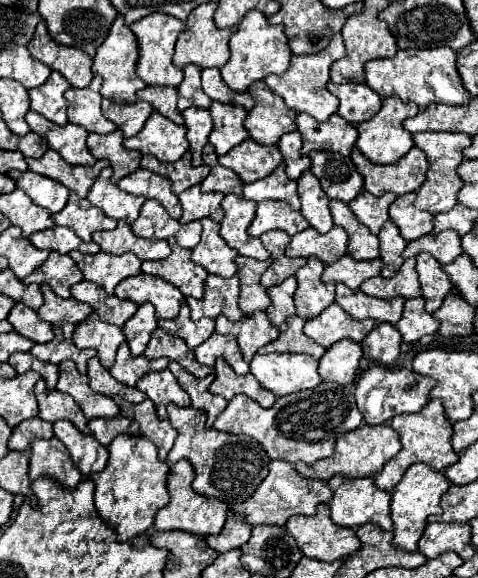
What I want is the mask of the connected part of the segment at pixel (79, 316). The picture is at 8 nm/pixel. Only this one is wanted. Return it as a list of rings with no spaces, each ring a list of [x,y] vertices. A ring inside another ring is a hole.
[[[40,284],[42,296],[44,296],[44,304],[38,308],[38,316],[40,320],[48,322],[48,324],[56,324],[62,328],[62,334],[66,338],[72,338],[74,328],[88,318],[88,314],[92,312],[92,308],[86,302],[78,302],[76,298],[60,298],[56,296],[48,284]]]

